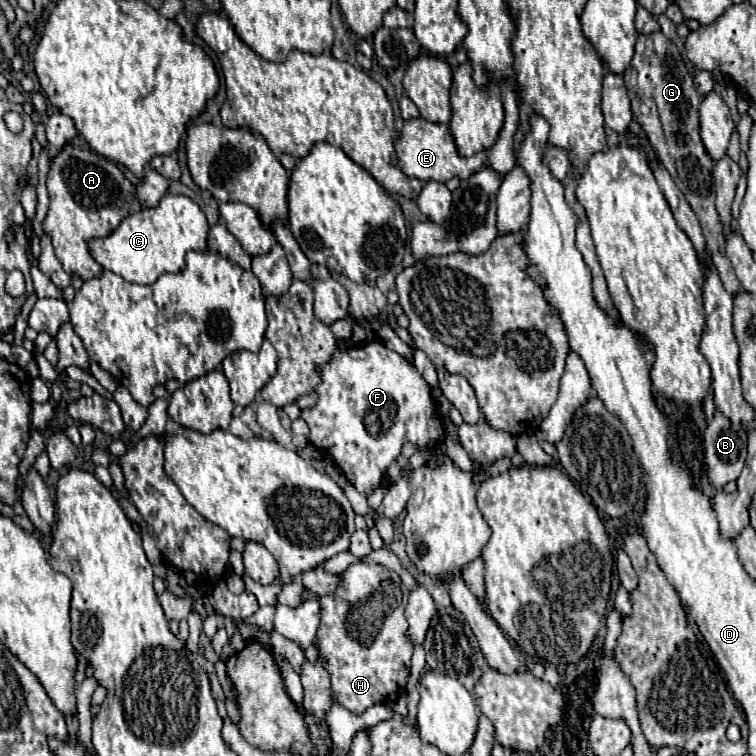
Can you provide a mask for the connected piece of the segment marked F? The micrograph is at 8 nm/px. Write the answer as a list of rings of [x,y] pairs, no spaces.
[[[369,341],[349,349],[335,349],[331,361],[327,361],[327,365],[319,365],[319,379],[319,385],[313,389],[319,395],[317,403],[309,409],[301,409],[301,417],[311,431],[309,439],[321,453],[325,451],[323,455],[337,463],[349,483],[363,495],[381,485],[387,467],[399,457],[405,441],[413,441],[417,447],[423,447],[433,445],[443,435],[441,421],[433,411],[431,387],[417,373],[413,363],[405,361],[395,351],[389,351],[379,341]]]

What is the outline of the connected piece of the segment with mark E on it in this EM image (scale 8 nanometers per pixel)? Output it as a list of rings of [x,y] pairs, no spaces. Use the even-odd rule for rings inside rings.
[[[423,117],[405,121],[403,129],[399,131],[399,137],[395,139],[395,151],[399,157],[399,169],[411,177],[411,179],[421,179],[421,181],[449,181],[451,177],[459,177],[459,179],[467,179],[471,177],[477,169],[483,167],[485,161],[485,151],[477,153],[469,159],[463,159],[457,155],[453,137],[449,133],[447,125],[439,125],[439,123],[431,123],[425,121]]]

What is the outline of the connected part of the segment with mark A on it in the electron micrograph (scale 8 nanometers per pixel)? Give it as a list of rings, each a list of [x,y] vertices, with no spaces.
[[[67,143],[49,165],[47,173],[47,191],[49,191],[49,211],[41,223],[43,235],[51,237],[55,257],[63,263],[63,269],[69,275],[79,275],[81,279],[91,279],[101,273],[99,263],[89,255],[87,239],[109,235],[123,217],[141,209],[135,199],[133,185],[119,167],[89,151],[81,149],[75,143]]]

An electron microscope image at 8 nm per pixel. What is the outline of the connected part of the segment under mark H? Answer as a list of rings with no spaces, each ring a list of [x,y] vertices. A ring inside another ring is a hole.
[[[359,561],[341,573],[337,589],[331,595],[323,595],[319,599],[321,625],[317,629],[317,643],[331,677],[331,693],[339,705],[355,715],[363,715],[365,709],[385,703],[391,695],[401,695],[405,691],[413,655],[413,641],[407,637],[407,621],[403,617],[407,597],[409,589],[401,583],[395,571],[383,565]]]

